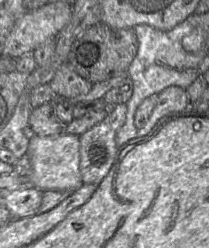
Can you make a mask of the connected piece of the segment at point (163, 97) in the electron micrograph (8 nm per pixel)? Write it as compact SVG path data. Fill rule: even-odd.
M169 86L158 95L157 103L146 124L137 129L137 137L147 135L157 122L172 113L183 112L190 108L190 101L184 88Z

